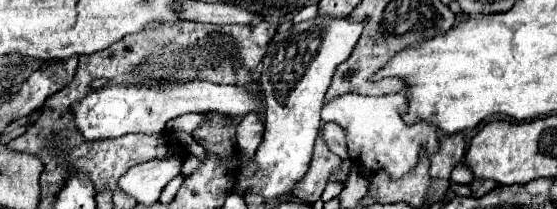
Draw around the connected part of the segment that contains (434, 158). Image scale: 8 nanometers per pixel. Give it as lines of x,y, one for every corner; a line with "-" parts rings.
453,133
453,135
441,135
439,137
439,151
431,155
431,177
443,177
449,179
451,171
455,165
463,161
465,155
465,135
463,133

